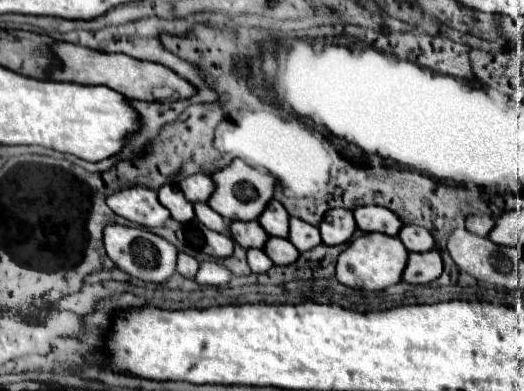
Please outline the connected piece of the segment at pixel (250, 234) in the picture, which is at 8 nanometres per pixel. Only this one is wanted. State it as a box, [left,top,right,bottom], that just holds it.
[231,220,269,250]

